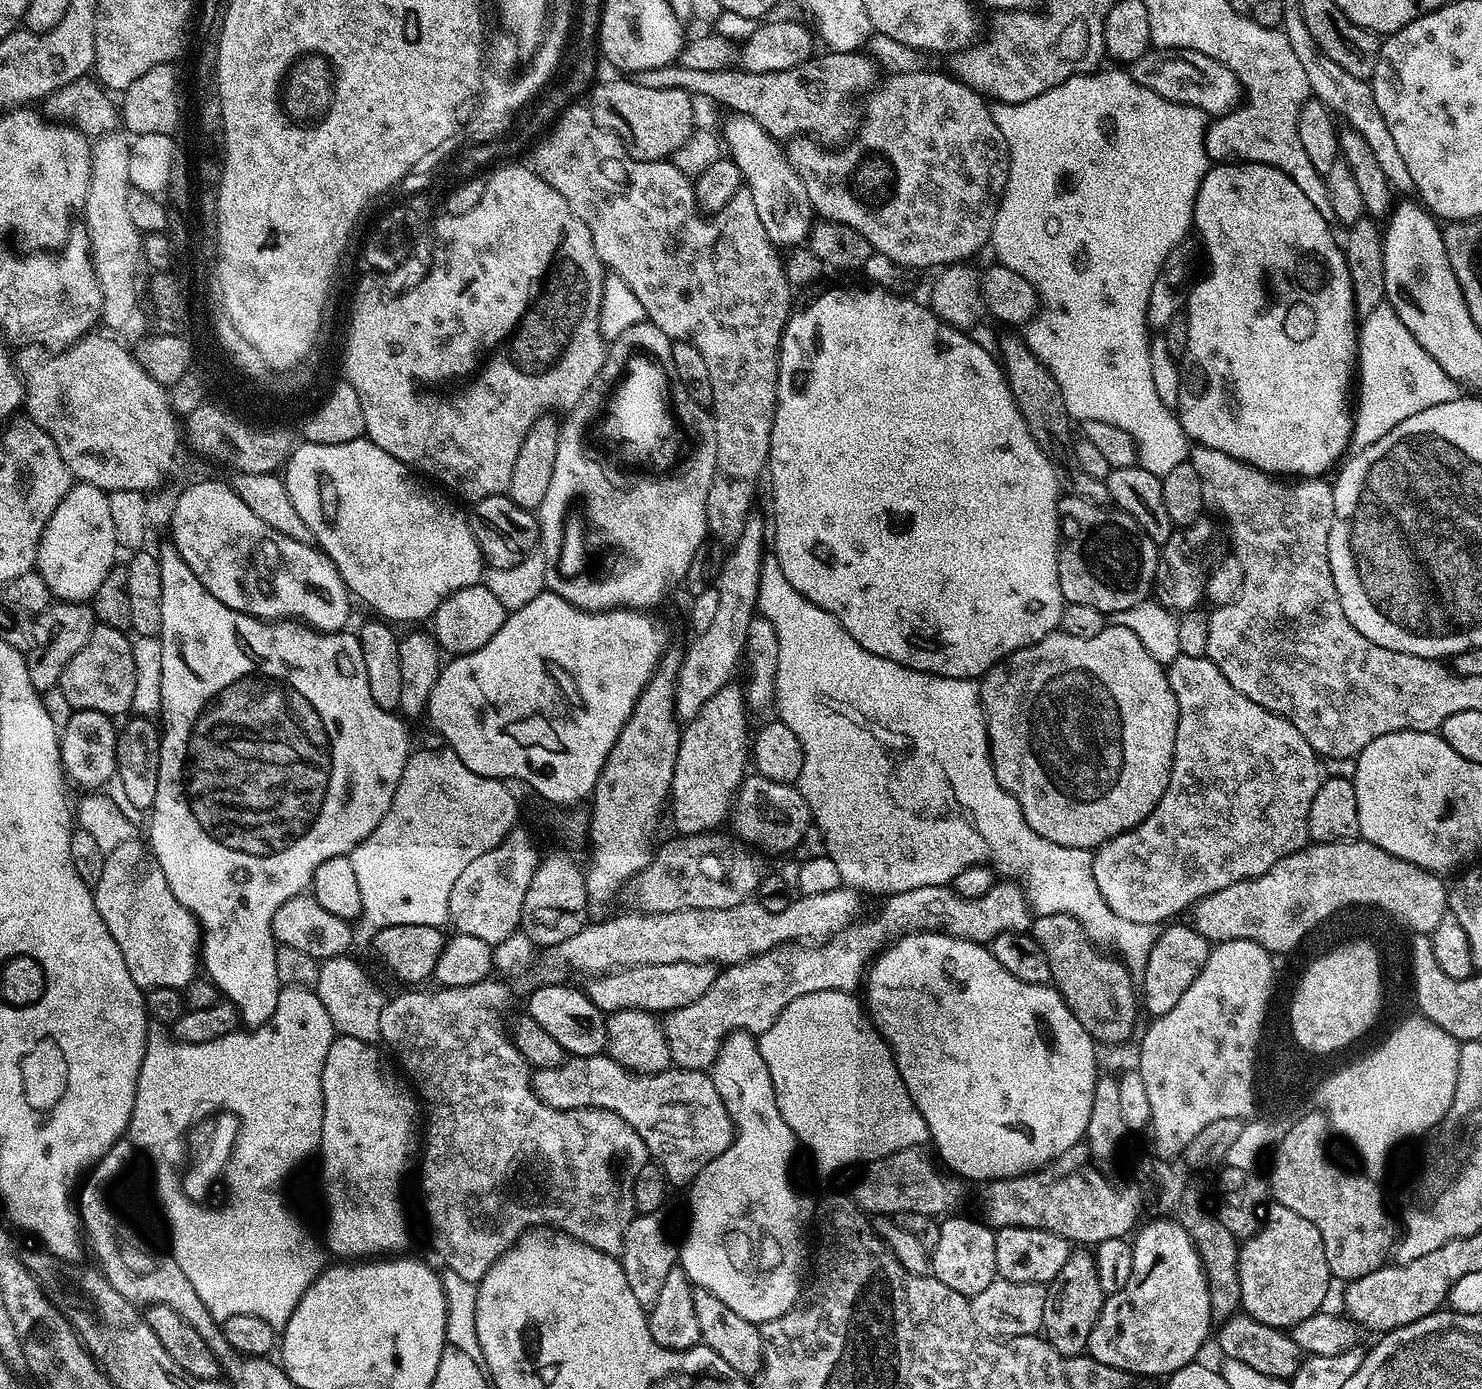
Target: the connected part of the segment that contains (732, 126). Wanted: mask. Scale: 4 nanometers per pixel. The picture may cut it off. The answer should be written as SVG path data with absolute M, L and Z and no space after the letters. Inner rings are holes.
M739 114L729 115L728 118L724 124L722 140L727 155L744 175L744 184L754 198L754 210L762 222L762 230L766 230L770 242L777 249L791 250L803 245L813 226L814 213L802 178L798 178L792 169L792 163L788 161L778 141L766 129L758 126L754 118Z

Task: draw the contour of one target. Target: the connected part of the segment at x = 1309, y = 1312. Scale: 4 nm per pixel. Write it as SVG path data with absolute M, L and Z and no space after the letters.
M1273 1203L1264 1218L1264 1224L1249 1240L1240 1244L1240 1307L1247 1315L1266 1326L1274 1326L1281 1330L1290 1330L1298 1322L1310 1318L1325 1307L1324 1299L1328 1296L1328 1283L1333 1283L1332 1271L1326 1262L1326 1250L1322 1234L1318 1234L1318 1226L1302 1214L1294 1210L1286 1210L1286 1206Z

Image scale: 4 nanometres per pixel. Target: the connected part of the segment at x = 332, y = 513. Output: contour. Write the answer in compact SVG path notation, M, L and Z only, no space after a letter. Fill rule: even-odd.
M361 438L354 442L338 442L337 444L297 443L292 449L292 455L286 461L282 479L290 494L290 502L294 502L294 510L298 510L302 522L306 522L306 526L311 530L319 551L332 559L332 565L338 570L338 574L344 580L349 593L355 599L357 596L362 603L369 604L376 611L373 613L377 617L388 622L397 622L396 620L427 621L439 604L448 596L454 594L455 591L477 583L481 579L482 557L478 542L472 533L469 517L465 513L463 516L454 505L444 504L443 498L438 493L432 492L428 496L427 490L420 488L421 477L408 465L399 463L393 456L386 454L386 450L382 450L382 446L378 446L373 440Z

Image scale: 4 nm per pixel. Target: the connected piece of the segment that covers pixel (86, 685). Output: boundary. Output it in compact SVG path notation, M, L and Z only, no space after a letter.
M97 623L86 646L82 646L82 650L78 650L78 654L66 662L58 692L63 703L65 700L69 704L69 709L77 712L98 710L107 716L120 718L132 712L135 685L134 650L129 633L122 628Z

